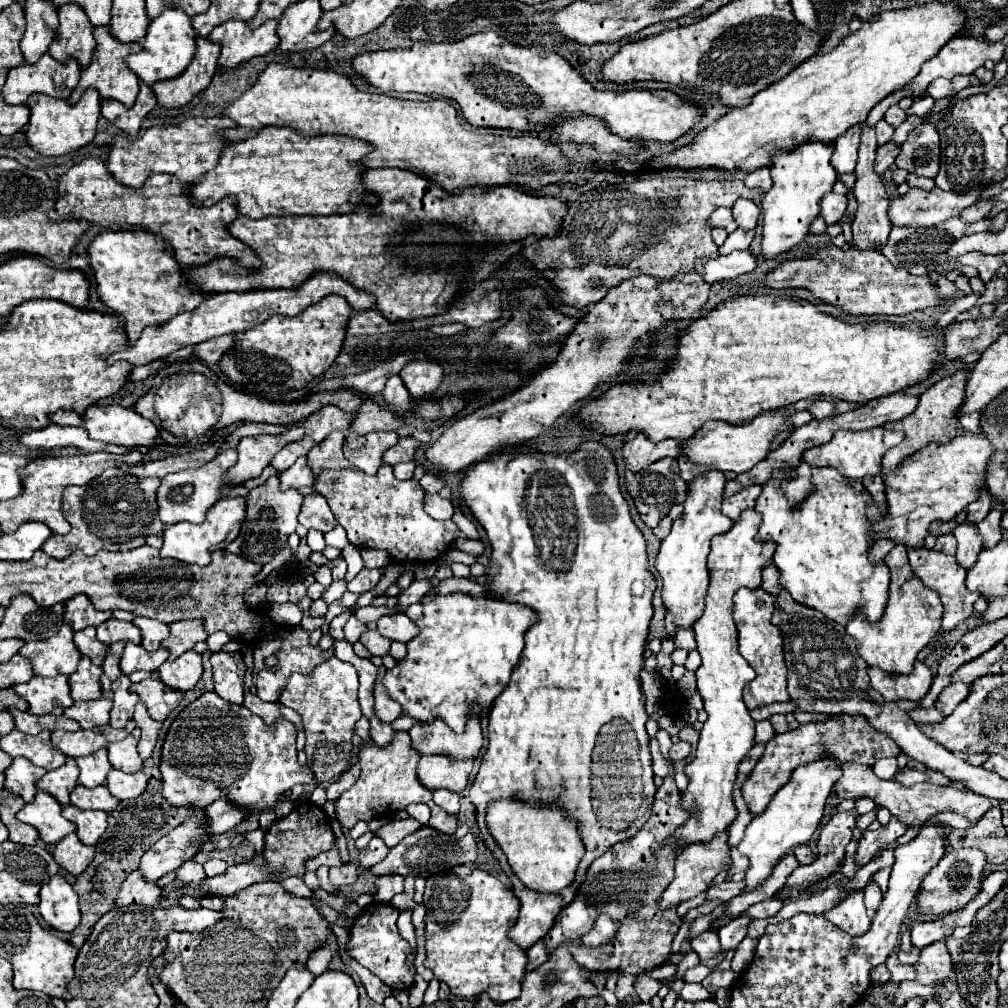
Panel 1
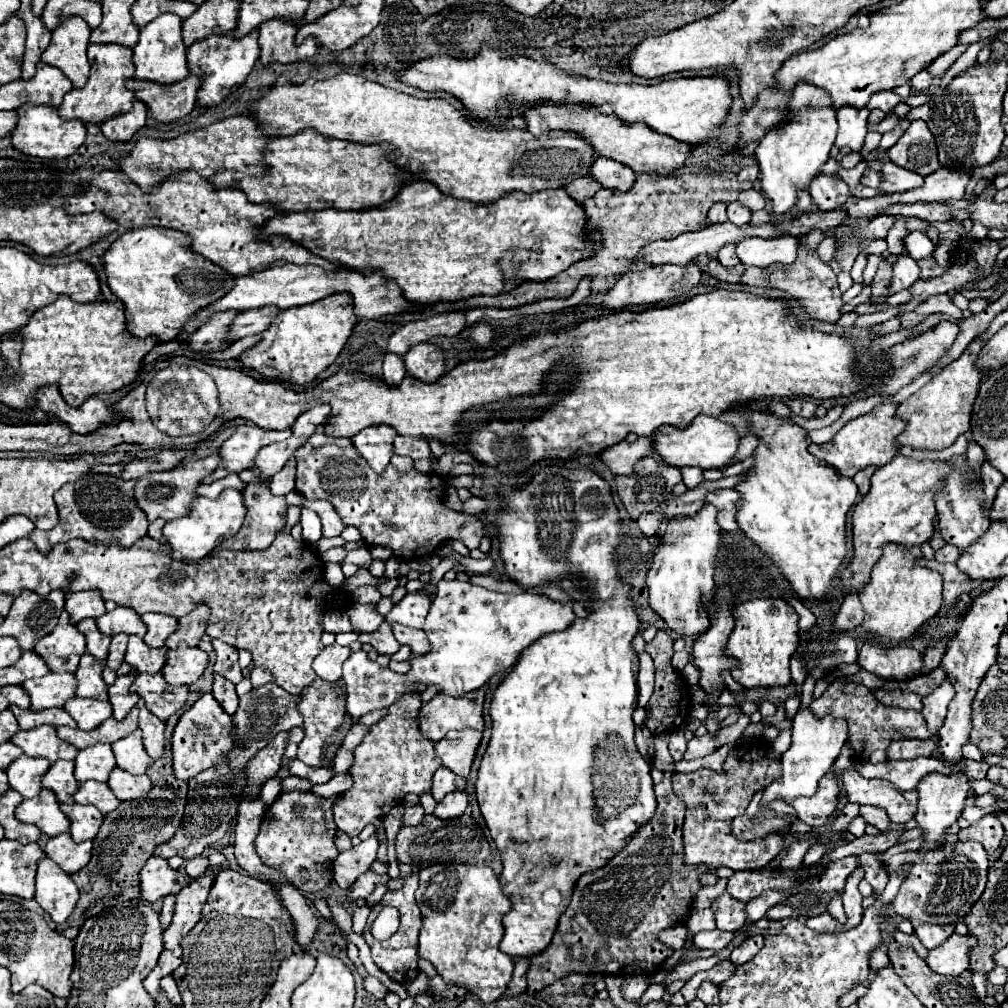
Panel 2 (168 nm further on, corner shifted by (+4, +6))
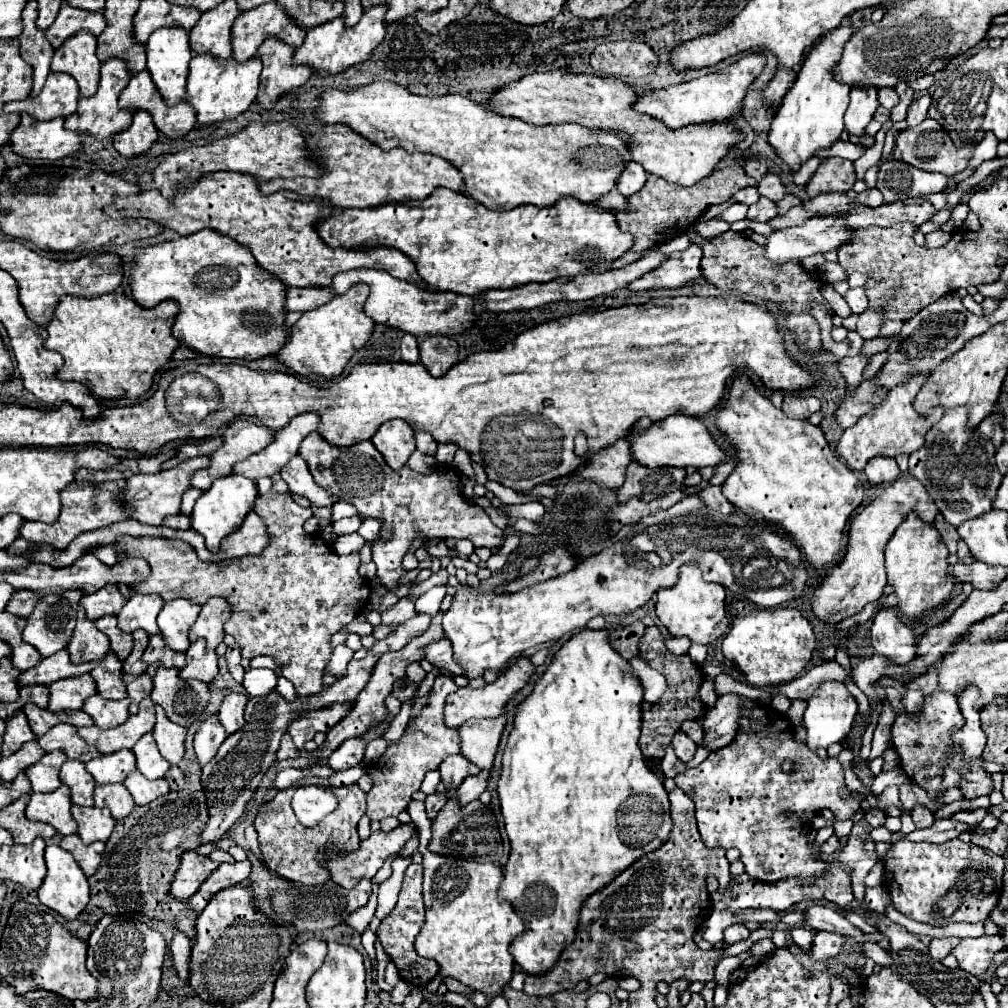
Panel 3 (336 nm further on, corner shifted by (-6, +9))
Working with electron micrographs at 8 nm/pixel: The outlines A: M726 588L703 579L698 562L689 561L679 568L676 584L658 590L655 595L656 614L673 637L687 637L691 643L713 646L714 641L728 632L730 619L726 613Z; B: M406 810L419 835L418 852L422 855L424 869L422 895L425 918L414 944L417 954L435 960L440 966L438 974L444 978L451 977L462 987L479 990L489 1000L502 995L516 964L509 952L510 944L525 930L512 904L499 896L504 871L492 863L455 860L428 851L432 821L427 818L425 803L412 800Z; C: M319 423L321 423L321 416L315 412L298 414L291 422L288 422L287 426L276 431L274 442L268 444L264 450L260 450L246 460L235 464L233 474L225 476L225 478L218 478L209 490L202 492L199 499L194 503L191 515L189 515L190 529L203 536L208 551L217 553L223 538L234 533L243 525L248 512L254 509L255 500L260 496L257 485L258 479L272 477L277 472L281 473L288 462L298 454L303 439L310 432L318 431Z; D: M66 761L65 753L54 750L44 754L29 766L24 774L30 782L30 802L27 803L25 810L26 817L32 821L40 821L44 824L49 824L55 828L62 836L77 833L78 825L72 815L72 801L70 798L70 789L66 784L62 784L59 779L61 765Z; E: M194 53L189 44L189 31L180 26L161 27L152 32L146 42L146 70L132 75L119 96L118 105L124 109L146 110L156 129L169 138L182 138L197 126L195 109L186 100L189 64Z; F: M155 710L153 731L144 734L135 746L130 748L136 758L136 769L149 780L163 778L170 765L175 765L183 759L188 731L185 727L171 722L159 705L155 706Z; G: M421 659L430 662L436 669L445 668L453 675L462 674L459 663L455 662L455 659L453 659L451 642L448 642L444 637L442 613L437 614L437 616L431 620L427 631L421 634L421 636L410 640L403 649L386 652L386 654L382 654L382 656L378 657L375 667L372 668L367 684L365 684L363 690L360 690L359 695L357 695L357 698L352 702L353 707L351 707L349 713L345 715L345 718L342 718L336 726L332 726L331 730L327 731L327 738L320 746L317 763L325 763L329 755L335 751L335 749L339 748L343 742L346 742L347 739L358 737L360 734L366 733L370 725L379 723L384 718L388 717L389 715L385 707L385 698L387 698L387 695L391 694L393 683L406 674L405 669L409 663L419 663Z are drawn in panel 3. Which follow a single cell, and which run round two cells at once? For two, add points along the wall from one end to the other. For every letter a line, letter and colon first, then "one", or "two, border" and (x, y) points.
A: one
B: one
C: two, border (233, 474), (245, 475), (256, 482)
D: two, border (62, 785), (51, 791), (30, 793)
E: two, border (146, 68), (156, 90), (168, 104), (176, 103), (183, 98), (185, 99)
F: two, border (152, 732), (156, 748), (170, 764)
G: two, border (444, 637), (430, 641), (422, 649), (423, 658)

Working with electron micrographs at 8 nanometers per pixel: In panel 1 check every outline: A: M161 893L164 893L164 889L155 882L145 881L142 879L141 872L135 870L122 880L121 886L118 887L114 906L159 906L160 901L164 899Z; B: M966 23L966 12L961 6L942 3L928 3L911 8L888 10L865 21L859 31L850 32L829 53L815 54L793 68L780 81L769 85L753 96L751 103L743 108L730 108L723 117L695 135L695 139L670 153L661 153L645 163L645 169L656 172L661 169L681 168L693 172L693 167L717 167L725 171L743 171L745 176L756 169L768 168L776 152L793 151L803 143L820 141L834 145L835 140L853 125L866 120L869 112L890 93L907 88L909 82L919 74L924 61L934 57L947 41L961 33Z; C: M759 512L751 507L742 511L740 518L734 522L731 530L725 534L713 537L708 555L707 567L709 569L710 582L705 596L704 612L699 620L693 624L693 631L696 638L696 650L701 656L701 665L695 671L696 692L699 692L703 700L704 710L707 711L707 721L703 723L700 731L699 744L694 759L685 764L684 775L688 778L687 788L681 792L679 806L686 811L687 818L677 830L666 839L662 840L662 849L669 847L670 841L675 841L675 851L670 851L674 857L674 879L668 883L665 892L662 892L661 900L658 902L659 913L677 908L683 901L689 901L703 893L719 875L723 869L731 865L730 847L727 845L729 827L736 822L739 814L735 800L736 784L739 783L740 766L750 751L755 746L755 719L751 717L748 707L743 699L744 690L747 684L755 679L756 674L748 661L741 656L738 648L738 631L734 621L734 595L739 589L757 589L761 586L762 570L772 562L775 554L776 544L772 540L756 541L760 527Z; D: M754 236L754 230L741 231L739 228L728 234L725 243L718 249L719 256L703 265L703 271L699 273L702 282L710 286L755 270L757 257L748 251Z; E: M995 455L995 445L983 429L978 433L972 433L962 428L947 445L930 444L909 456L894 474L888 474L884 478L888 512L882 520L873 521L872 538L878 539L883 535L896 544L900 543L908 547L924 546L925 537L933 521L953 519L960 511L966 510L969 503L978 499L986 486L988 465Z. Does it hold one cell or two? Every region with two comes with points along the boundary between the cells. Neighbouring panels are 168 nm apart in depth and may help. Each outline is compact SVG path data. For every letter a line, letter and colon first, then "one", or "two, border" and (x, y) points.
A: one
B: one
C: two, border (726, 833), (718, 833), (706, 844), (696, 842), (675, 858)
D: two, border (747, 250), (736, 249), (728, 254), (719, 255)
E: one

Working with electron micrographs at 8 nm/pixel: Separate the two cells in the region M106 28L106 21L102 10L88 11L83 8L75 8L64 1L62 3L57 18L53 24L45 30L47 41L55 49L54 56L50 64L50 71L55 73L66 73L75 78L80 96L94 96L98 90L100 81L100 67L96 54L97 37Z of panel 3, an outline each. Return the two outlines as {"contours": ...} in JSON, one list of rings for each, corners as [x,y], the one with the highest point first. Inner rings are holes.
{"contours":[[[[64,1],[57,18],[44,32],[47,41],[51,43],[53,49],[56,49],[73,34],[87,30],[88,33],[99,37],[105,28],[106,21],[102,10],[88,11],[83,8],[75,8]]],[[[80,31],[67,38],[62,46],[55,49],[50,71],[66,73],[75,78],[80,96],[94,96],[100,81],[100,67],[96,54],[97,37]]]]}

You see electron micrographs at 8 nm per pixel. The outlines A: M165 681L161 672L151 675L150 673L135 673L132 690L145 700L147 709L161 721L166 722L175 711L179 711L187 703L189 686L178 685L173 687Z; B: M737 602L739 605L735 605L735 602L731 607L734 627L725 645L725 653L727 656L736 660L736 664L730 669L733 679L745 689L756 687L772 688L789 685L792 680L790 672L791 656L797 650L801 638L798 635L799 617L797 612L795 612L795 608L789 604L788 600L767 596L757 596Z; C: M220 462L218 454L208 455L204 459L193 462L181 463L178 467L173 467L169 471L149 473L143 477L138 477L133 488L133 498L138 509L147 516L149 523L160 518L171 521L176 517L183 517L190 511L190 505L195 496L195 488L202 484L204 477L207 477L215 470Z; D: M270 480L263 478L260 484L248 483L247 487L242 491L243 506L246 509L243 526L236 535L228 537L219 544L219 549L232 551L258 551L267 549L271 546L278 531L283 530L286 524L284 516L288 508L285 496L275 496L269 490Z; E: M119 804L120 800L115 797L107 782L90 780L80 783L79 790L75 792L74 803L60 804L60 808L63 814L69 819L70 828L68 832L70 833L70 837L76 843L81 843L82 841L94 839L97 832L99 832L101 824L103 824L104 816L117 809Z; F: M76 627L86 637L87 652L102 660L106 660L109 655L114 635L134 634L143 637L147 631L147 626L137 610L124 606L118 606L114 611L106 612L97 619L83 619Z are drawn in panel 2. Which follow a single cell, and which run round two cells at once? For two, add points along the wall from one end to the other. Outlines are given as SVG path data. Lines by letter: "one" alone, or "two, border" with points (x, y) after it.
A: one
B: one
C: one
D: one
E: two, border (74, 802), (92, 804), (103, 816)
F: two, border (96, 619), (96, 626), (103, 633), (112, 637)

